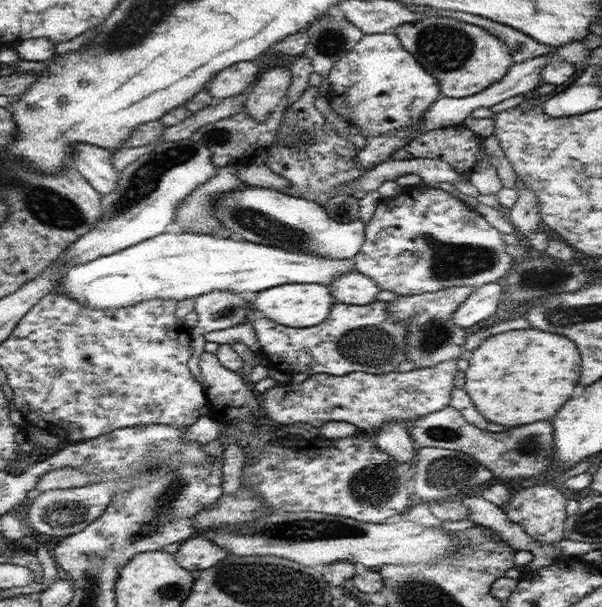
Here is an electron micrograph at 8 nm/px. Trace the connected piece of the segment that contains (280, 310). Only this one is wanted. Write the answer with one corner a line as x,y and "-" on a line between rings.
285,283
257,292
251,305
254,305
257,316
265,316
272,322
288,327
312,327
322,323
330,315
334,302
329,286
319,283

